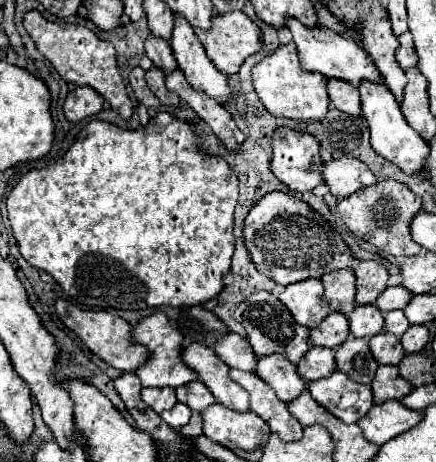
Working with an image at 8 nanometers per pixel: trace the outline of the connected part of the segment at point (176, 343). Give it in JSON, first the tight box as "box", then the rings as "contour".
{"box":[133,311,197,387],"contour":[[[157,311],[153,313],[151,317],[145,317],[143,321],[139,321],[135,327],[133,327],[133,339],[135,343],[141,343],[145,345],[149,351],[151,351],[151,359],[137,369],[137,377],[141,379],[141,385],[143,387],[163,387],[163,385],[169,385],[169,387],[181,387],[181,385],[187,385],[197,377],[197,373],[187,367],[181,359],[181,351],[183,351],[183,335],[177,327],[171,325],[171,321],[167,319],[165,313]]]}

